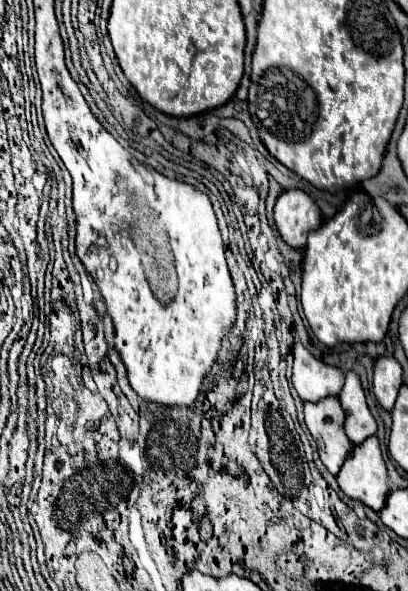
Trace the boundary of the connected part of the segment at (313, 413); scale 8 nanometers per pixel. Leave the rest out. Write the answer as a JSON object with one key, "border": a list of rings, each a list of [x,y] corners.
{"border":[[[322,398],[320,402],[304,404],[304,420],[318,444],[320,460],[326,470],[336,476],[350,456],[354,444],[344,432],[344,410],[338,398]]]}

